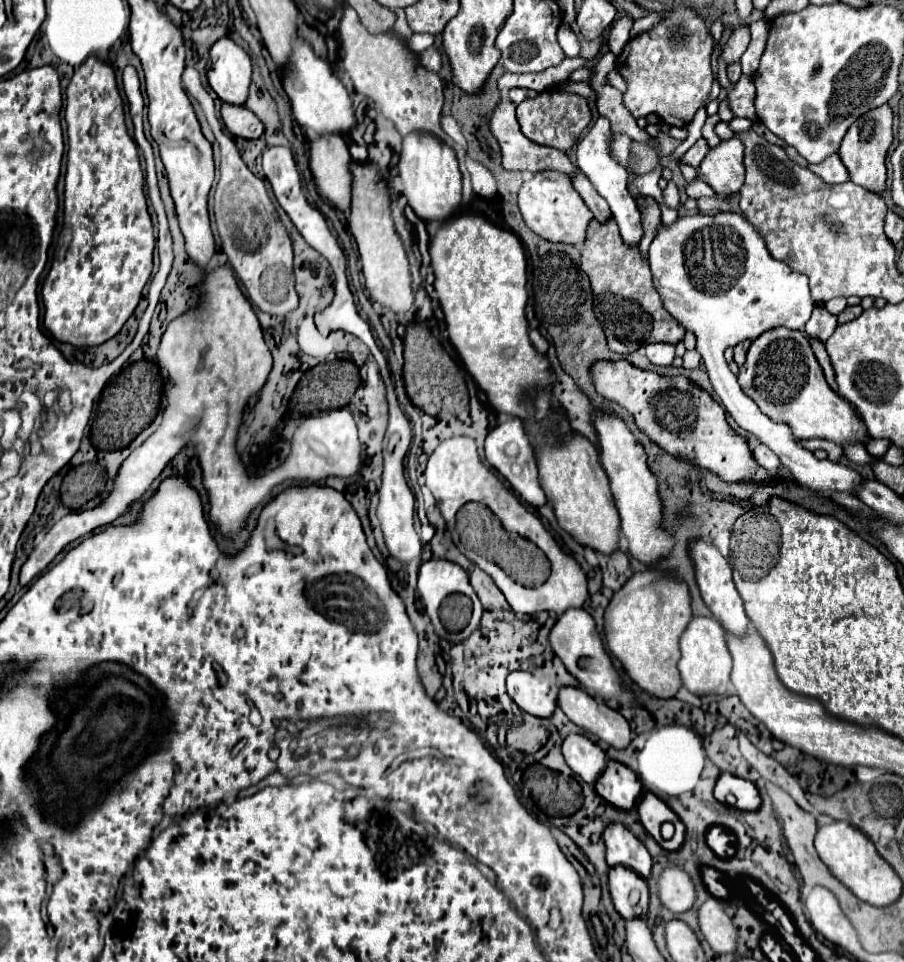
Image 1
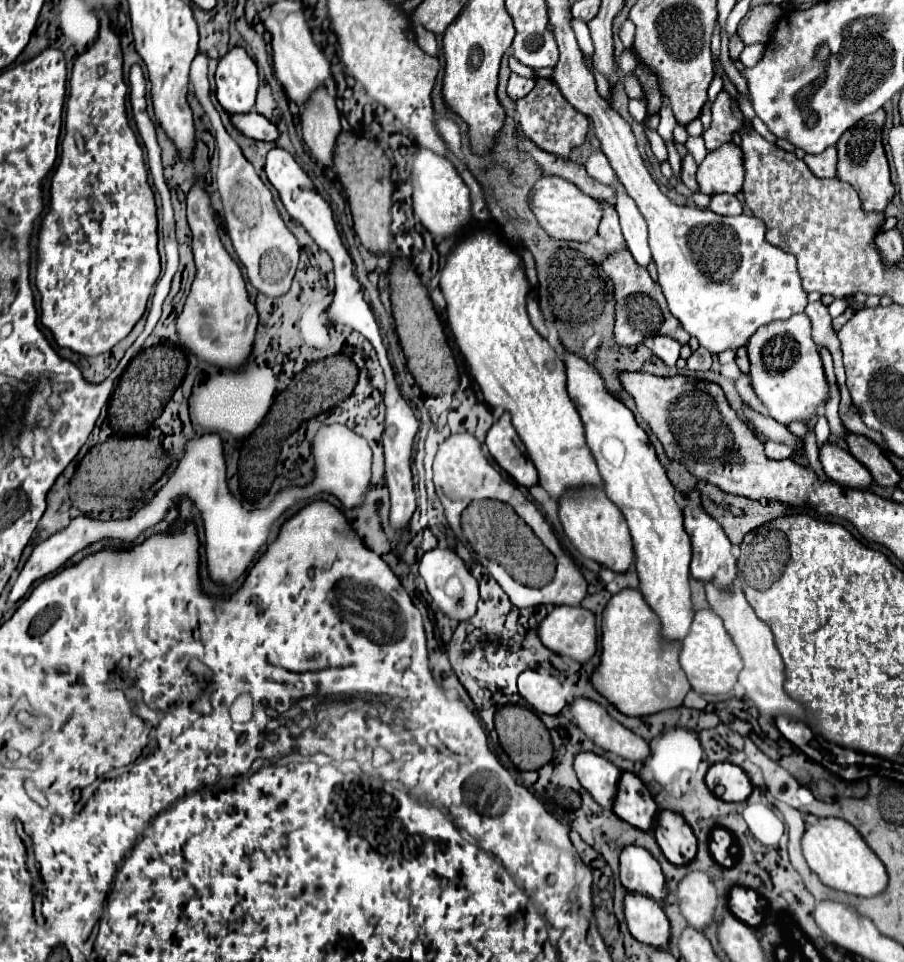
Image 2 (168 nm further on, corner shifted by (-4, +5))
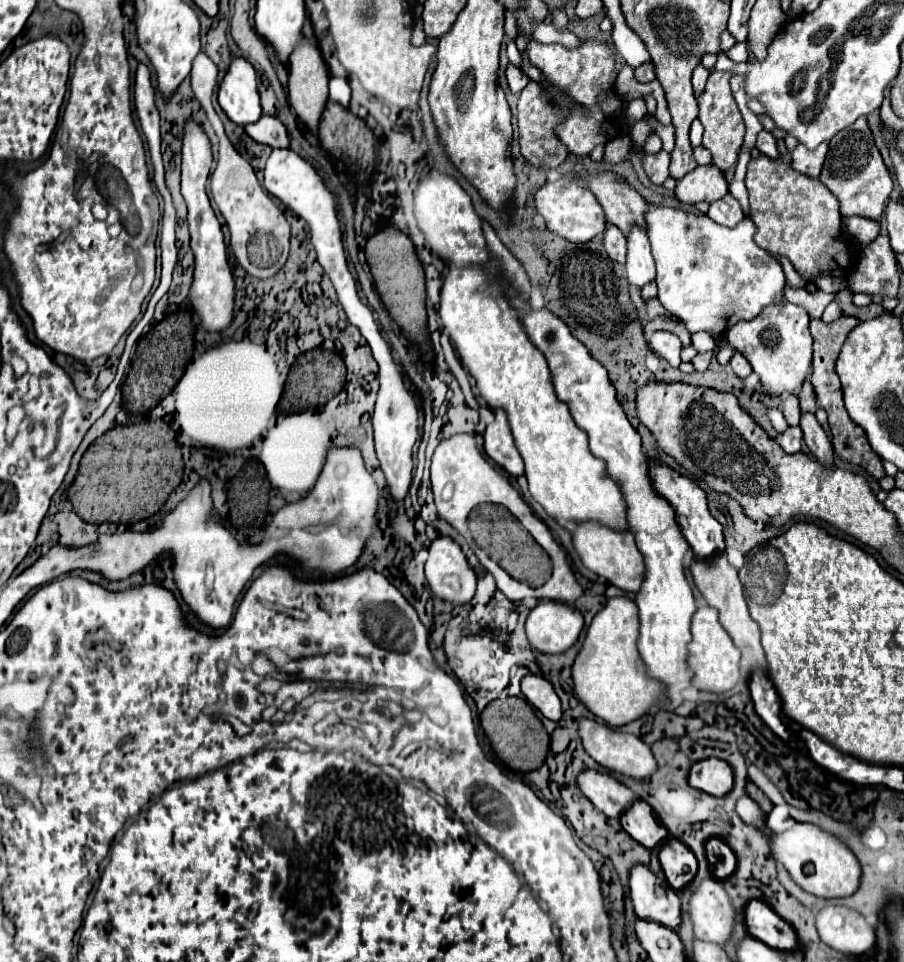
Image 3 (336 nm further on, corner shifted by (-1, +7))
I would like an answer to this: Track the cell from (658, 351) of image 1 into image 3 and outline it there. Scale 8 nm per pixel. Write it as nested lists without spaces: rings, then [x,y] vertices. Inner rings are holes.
[[[654,332],[652,340],[650,340],[650,348],[654,350],[656,356],[664,358],[670,366],[678,368],[682,344],[680,344],[676,334],[672,334],[672,332]]]

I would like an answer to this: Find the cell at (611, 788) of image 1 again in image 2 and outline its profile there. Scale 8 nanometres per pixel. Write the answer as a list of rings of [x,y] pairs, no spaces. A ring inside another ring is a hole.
[[[621,774],[621,792],[617,792],[613,812],[631,826],[649,832],[655,826],[659,808],[645,784],[635,774]]]

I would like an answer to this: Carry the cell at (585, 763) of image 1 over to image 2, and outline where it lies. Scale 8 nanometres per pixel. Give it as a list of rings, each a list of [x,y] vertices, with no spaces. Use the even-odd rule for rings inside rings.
[[[581,752],[575,756],[575,772],[581,786],[593,796],[593,800],[599,806],[611,810],[621,770],[603,756],[597,756],[593,752]]]

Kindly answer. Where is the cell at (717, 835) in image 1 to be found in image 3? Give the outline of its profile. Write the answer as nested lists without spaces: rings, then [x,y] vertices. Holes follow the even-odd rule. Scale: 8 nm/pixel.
[[[710,838],[706,844],[706,856],[710,862],[710,870],[716,878],[728,878],[736,868],[736,856],[730,846],[720,838]]]

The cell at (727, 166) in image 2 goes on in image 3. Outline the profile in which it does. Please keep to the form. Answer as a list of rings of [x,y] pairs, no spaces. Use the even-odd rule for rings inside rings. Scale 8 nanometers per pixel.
[[[716,164],[696,166],[682,180],[678,180],[676,186],[676,198],[684,204],[696,204],[700,200],[714,202],[718,198],[724,198],[726,192],[728,182]]]

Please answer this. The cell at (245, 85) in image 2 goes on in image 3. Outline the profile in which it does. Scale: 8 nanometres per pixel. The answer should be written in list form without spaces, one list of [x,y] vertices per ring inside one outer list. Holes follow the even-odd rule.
[[[232,58],[230,68],[218,86],[218,104],[238,126],[256,122],[262,116],[256,70],[248,60]]]

